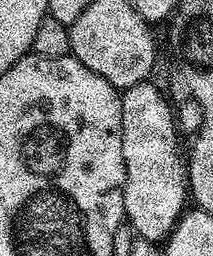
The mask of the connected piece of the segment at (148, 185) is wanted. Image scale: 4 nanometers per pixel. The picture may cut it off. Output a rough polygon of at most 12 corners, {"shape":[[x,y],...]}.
{"shape":[[156,83],[122,91],[124,213],[190,199],[172,107]]}

